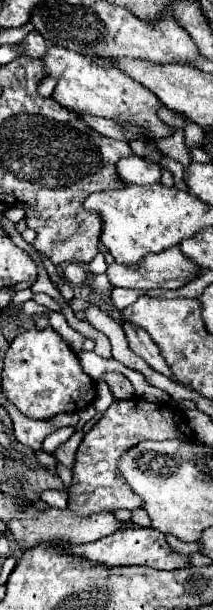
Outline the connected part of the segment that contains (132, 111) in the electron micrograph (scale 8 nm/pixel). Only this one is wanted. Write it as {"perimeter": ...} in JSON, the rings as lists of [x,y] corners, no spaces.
{"perimeter":[[[48,46],[46,56],[40,58],[40,62],[44,64],[44,74],[58,82],[52,98],[64,108],[74,112],[88,112],[102,118],[130,120],[148,128],[156,136],[168,136],[172,132],[172,128],[160,122],[156,116],[156,110],[162,106],[162,102],[150,90],[146,90],[128,74],[124,74],[120,68],[100,66],[82,54],[60,46]]]}

